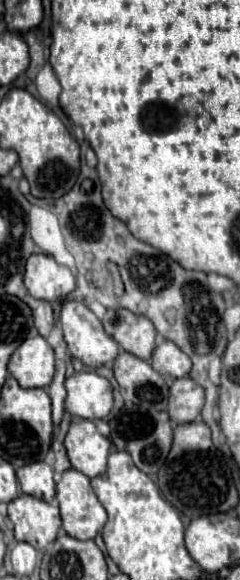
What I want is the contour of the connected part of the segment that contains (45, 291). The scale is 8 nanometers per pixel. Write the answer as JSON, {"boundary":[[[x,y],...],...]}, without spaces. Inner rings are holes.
{"boundary":[[[33,254],[27,258],[25,288],[33,298],[43,298],[47,302],[65,300],[75,288],[75,274],[47,254]]]}

